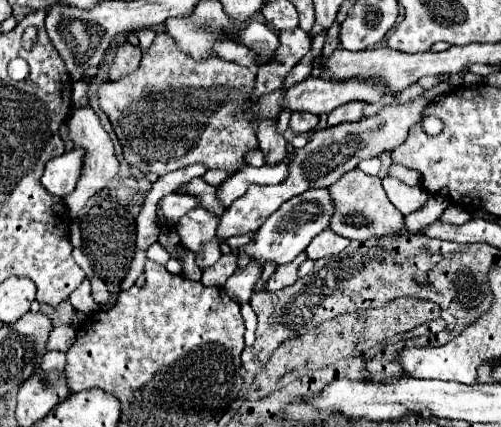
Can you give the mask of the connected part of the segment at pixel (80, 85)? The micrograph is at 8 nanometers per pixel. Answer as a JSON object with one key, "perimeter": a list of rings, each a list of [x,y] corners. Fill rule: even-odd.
{"perimeter":[[[84,81],[75,82],[72,90],[72,102],[75,109],[81,109],[87,106],[88,102],[86,99],[87,86]]]}

